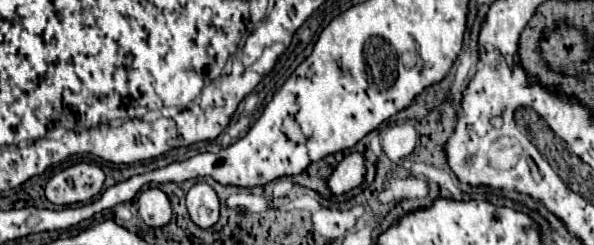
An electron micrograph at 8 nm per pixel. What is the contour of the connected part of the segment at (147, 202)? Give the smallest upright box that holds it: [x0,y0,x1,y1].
[138,188,172,226]

